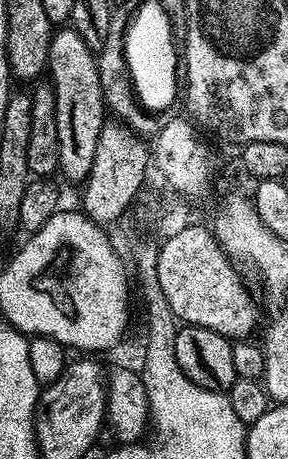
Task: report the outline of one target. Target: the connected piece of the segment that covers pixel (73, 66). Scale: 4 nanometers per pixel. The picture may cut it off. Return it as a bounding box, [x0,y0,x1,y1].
[47,25,105,181]

